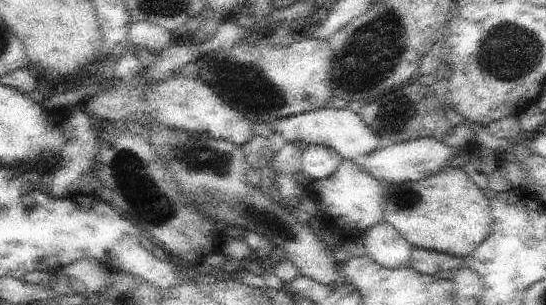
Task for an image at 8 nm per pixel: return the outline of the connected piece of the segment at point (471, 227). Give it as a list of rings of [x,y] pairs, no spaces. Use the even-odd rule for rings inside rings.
[[[447,166],[425,180],[391,184],[385,201],[384,221],[393,225],[413,248],[464,259],[475,253],[475,249],[489,237],[494,225],[487,197],[462,168]]]

